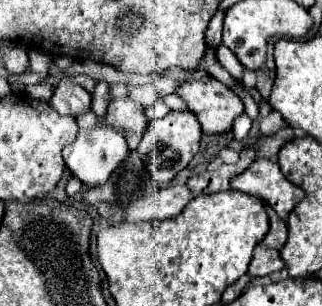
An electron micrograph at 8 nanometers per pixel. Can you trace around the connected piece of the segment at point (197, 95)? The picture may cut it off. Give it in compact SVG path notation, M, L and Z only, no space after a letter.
M210 79L208 83L186 83L178 89L178 93L186 99L188 109L194 111L202 131L208 135L228 133L234 119L244 113L244 103L240 97L216 79Z

